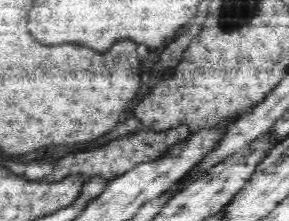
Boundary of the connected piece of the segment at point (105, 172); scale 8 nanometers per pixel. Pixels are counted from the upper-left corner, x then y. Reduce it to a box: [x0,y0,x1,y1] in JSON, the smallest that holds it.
[49,123,194,182]

